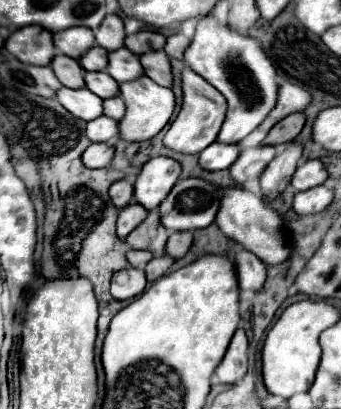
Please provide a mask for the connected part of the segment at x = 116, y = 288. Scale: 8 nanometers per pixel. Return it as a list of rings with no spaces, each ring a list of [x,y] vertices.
[[[126,267],[112,275],[110,293],[114,299],[124,301],[124,299],[132,299],[132,297],[140,295],[144,291],[144,287],[146,287],[144,271],[136,269],[136,267]]]

